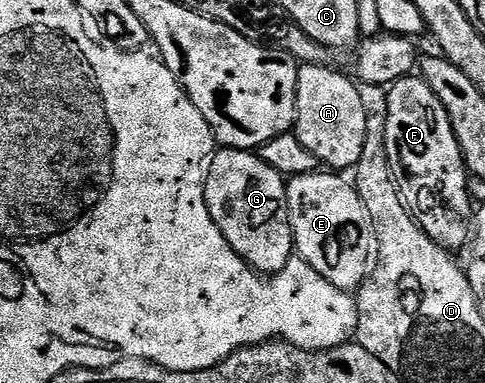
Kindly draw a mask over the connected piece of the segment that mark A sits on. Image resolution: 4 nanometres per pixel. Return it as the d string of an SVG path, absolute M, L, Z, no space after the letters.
M305 64L297 72L297 120L295 133L299 144L311 152L318 163L327 165L337 172L352 171L357 161L363 156L363 144L367 140L367 128L371 121L371 115L365 111L365 102L357 91L358 83L352 77L340 74L332 70L329 64Z

